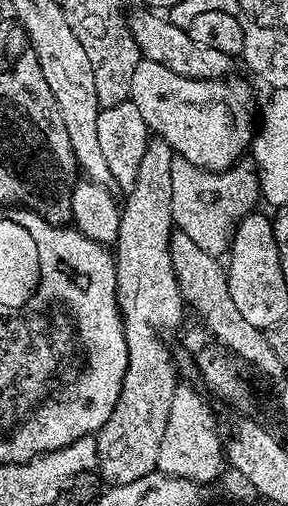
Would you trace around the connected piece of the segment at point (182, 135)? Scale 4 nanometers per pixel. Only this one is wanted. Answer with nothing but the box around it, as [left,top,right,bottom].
[130,59,258,172]

